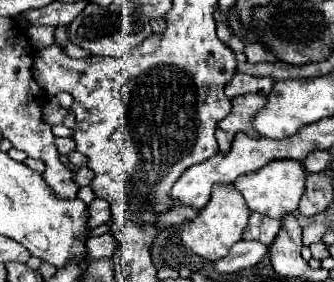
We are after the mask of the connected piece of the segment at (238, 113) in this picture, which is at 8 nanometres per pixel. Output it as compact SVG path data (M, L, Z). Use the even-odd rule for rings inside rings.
M243 94L233 98L233 110L225 120L219 122L219 128L217 128L217 144L223 154L229 152L231 140L237 132L253 132L253 136L257 136L251 122L253 122L253 116L265 104L267 104L267 98L259 94Z

